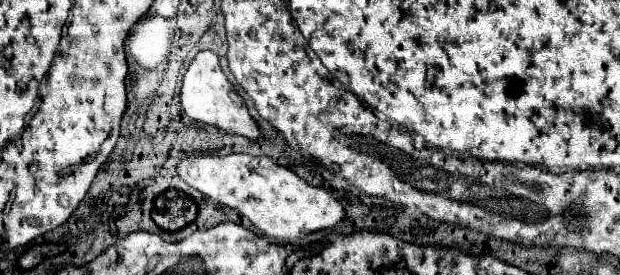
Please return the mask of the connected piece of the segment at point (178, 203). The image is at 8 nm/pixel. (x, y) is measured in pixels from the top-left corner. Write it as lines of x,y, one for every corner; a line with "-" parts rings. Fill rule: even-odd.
166,190
154,204
152,218
164,230
180,230
194,222
198,216
198,206
192,198
178,190

